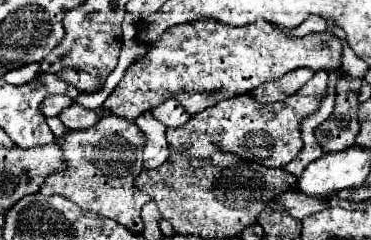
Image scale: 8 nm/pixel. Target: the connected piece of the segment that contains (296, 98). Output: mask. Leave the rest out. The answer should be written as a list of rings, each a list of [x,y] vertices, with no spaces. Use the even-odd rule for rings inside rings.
[[[320,70],[306,86],[290,94],[286,100],[280,100],[278,104],[258,104],[258,100],[254,100],[250,94],[234,96],[212,108],[206,108],[200,114],[194,114],[180,128],[166,128],[166,140],[170,148],[184,150],[196,158],[208,158],[214,150],[222,150],[234,152],[240,158],[258,162],[268,168],[282,168],[302,150],[302,120],[318,110],[322,96],[326,96],[326,88],[328,72]]]

